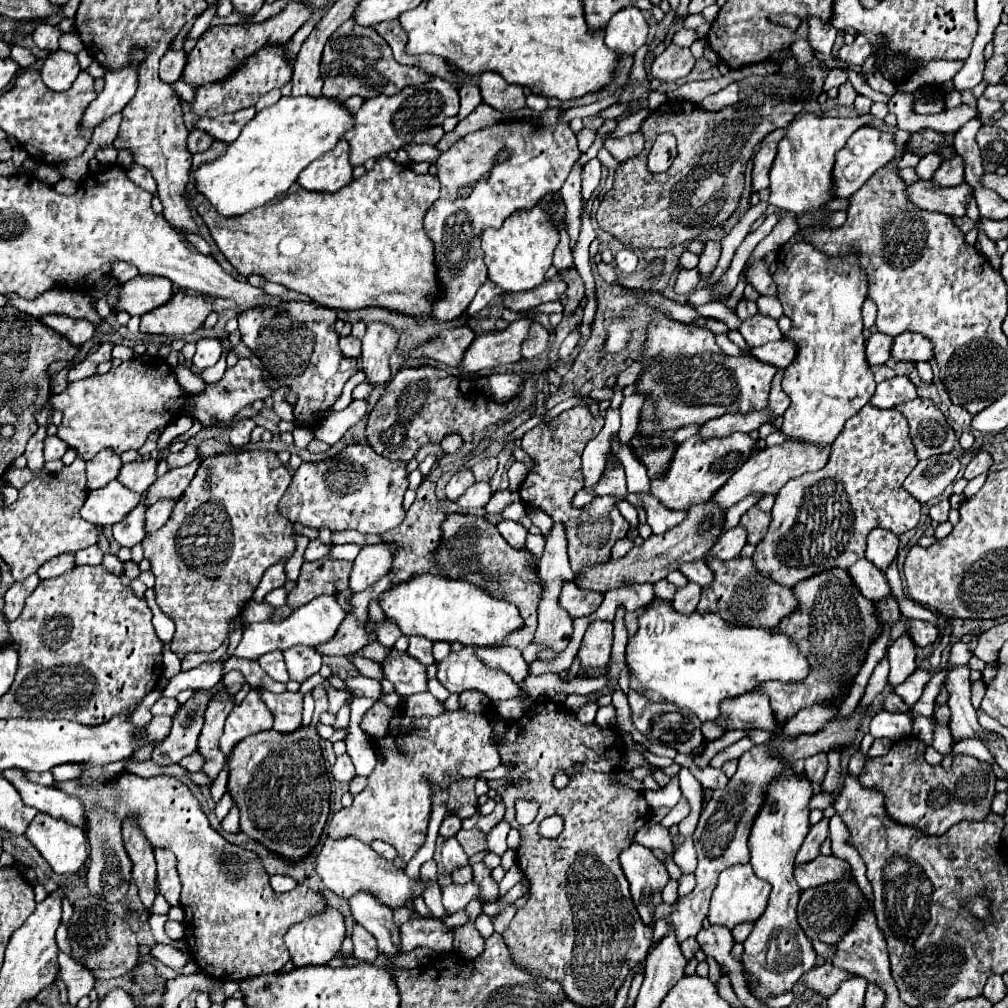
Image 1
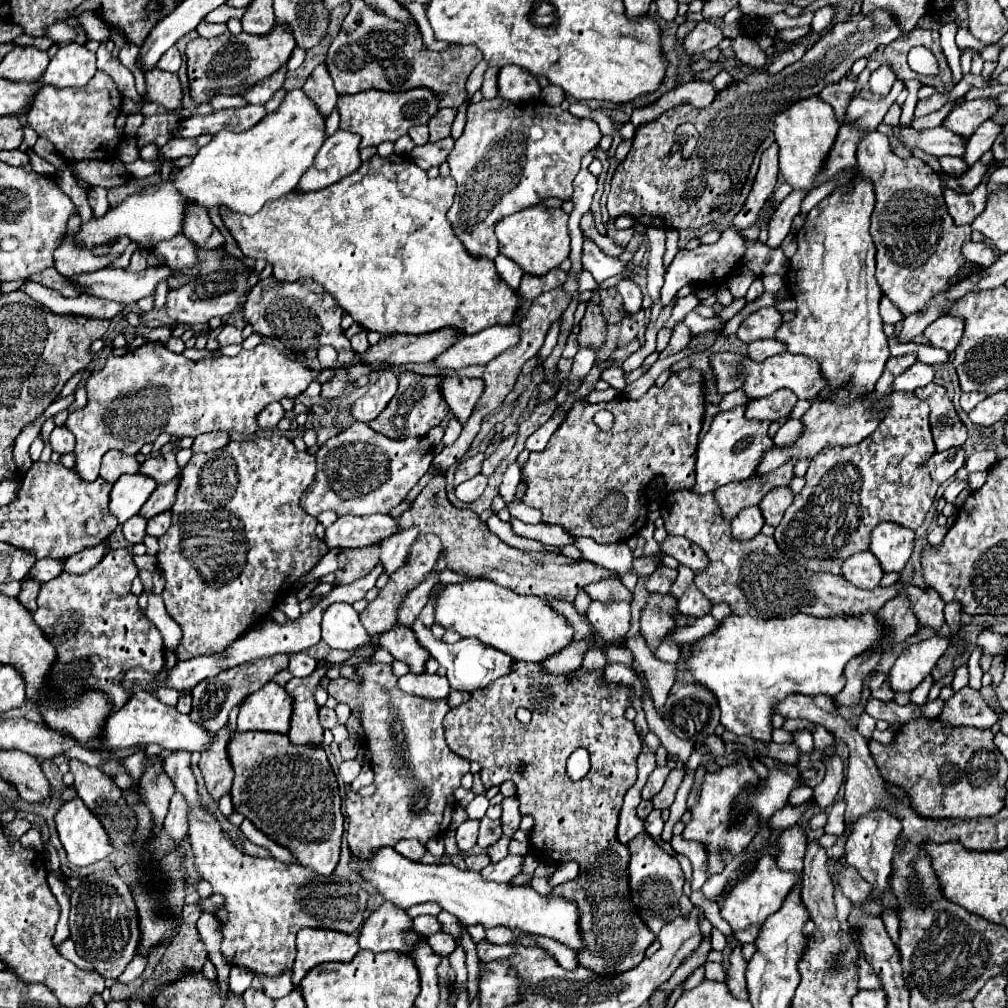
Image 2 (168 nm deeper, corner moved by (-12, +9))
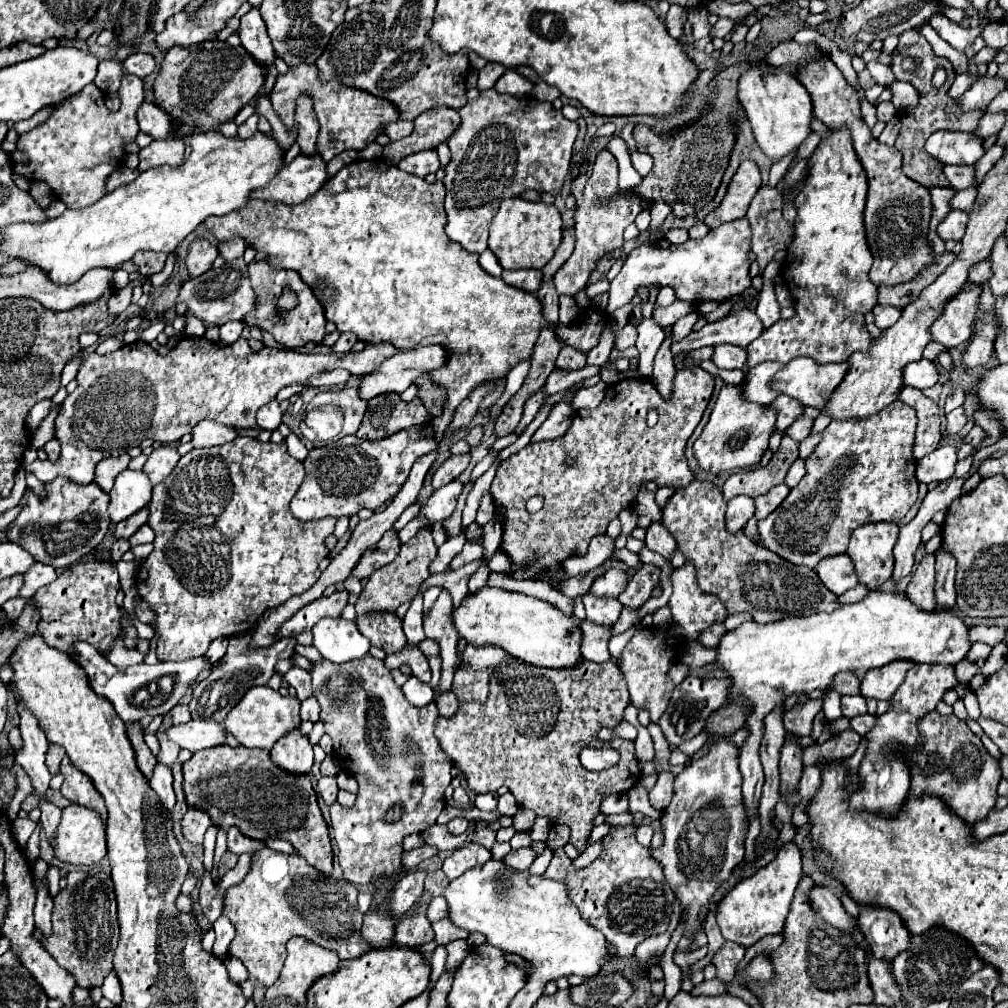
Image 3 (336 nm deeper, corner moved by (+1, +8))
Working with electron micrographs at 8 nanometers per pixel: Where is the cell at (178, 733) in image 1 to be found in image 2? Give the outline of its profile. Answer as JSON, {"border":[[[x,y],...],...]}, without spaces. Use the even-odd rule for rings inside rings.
{"border":[[[272,655],[268,659],[256,659],[252,663],[242,663],[240,667],[232,667],[212,679],[204,679],[204,683],[196,685],[192,691],[192,713],[190,719],[192,721],[202,721],[204,727],[208,727],[208,731],[220,731],[226,721],[230,711],[240,705],[248,695],[252,695],[254,691],[262,689],[268,681],[272,681],[272,677],[276,673],[280,673],[282,669],[288,667],[288,655]],[[208,703],[214,703],[214,719],[208,719]]]}

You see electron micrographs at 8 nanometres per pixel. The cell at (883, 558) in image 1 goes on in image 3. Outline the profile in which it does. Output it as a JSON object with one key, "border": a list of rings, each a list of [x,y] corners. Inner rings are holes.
{"border":[[[877,522],[859,526],[851,534],[847,554],[855,562],[861,584],[875,590],[893,572],[893,546],[899,538],[899,526],[891,522]]]}

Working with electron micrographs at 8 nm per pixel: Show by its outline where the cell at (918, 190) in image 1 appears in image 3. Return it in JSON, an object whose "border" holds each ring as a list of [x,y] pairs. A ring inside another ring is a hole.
{"border":[[[949,210],[949,214],[939,222],[937,234],[941,240],[961,240],[967,226],[967,212],[963,210]]]}

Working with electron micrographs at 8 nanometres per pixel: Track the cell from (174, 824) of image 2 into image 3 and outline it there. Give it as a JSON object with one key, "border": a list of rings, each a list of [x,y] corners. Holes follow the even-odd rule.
{"border":[[[157,764],[153,778],[151,778],[151,788],[157,792],[157,796],[161,798],[161,804],[167,812],[173,810],[175,806],[175,792],[173,792],[173,776],[169,768],[163,768],[163,764]]]}

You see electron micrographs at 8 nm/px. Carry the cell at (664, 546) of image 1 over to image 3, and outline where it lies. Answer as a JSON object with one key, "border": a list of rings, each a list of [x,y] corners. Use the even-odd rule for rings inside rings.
{"border":[[[785,436],[779,450],[773,454],[767,466],[731,474],[723,484],[723,498],[729,502],[739,494],[755,498],[769,492],[769,488],[783,482],[789,466],[797,460],[797,456],[799,456],[799,442]]]}

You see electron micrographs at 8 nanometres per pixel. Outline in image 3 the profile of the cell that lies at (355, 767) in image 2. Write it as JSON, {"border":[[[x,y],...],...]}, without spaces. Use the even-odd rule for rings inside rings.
{"border":[[[321,776],[319,778],[319,792],[321,792],[321,796],[323,796],[323,800],[327,804],[335,802],[337,800],[337,792],[339,792],[337,776]]]}

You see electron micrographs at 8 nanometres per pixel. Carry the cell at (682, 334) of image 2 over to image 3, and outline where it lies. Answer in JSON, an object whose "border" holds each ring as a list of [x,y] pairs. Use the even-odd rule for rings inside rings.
{"border":[[[749,308],[729,314],[717,322],[703,326],[699,332],[691,332],[681,342],[671,344],[671,352],[677,354],[681,350],[695,350],[701,346],[717,346],[717,344],[739,344],[747,348],[759,334],[763,332],[763,324],[757,314]]]}

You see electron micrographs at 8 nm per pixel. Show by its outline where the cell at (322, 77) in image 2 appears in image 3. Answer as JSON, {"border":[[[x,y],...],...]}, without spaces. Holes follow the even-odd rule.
{"border":[[[301,94],[297,98],[295,108],[295,126],[297,126],[297,144],[305,154],[315,154],[315,140],[319,132],[319,124],[313,112],[313,100],[309,94]]]}

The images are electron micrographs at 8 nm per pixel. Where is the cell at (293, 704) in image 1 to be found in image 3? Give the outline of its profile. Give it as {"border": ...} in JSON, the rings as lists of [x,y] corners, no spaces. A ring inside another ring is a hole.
{"border":[[[293,728],[275,742],[271,748],[271,760],[289,772],[311,772],[313,766],[313,746],[307,734],[301,734],[299,728]]]}

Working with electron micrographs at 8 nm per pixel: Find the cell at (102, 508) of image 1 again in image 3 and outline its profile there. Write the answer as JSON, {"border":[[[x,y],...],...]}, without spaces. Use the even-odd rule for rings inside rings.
{"border":[[[123,470],[117,474],[115,484],[109,492],[111,502],[109,502],[109,518],[113,524],[125,520],[127,516],[135,514],[139,508],[147,506],[151,500],[151,482],[147,476],[139,470]]]}

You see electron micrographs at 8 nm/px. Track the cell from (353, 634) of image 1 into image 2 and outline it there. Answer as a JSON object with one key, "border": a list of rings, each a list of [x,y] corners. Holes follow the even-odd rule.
{"border":[[[420,535],[416,539],[416,543],[410,547],[410,553],[406,557],[404,567],[400,567],[400,571],[396,571],[396,573],[390,575],[390,581],[386,583],[386,587],[382,587],[378,591],[378,597],[372,603],[368,603],[368,607],[360,613],[360,621],[368,629],[368,633],[372,637],[382,635],[384,631],[388,631],[396,623],[396,619],[398,619],[398,607],[402,605],[402,601],[406,599],[406,595],[412,589],[416,589],[420,585],[420,581],[424,581],[432,573],[436,561],[438,561],[438,555],[440,555],[440,539],[436,539],[436,535]]]}

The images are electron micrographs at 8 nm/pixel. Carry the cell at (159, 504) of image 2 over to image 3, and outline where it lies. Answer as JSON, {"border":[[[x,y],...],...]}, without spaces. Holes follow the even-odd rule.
{"border":[[[141,508],[139,512],[135,512],[133,516],[129,516],[127,520],[119,522],[115,526],[115,538],[129,538],[141,524],[145,524],[149,520],[149,508]]]}

